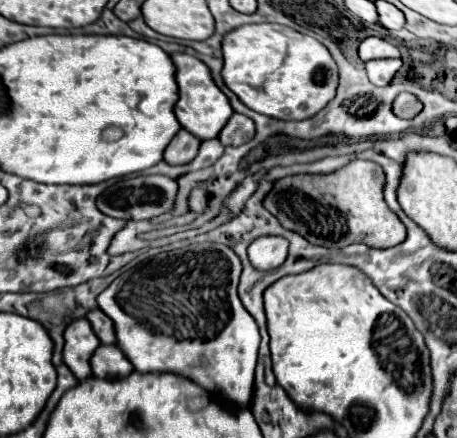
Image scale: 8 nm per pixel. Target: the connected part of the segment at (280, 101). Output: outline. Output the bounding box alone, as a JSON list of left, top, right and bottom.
[223,24,337,120]

